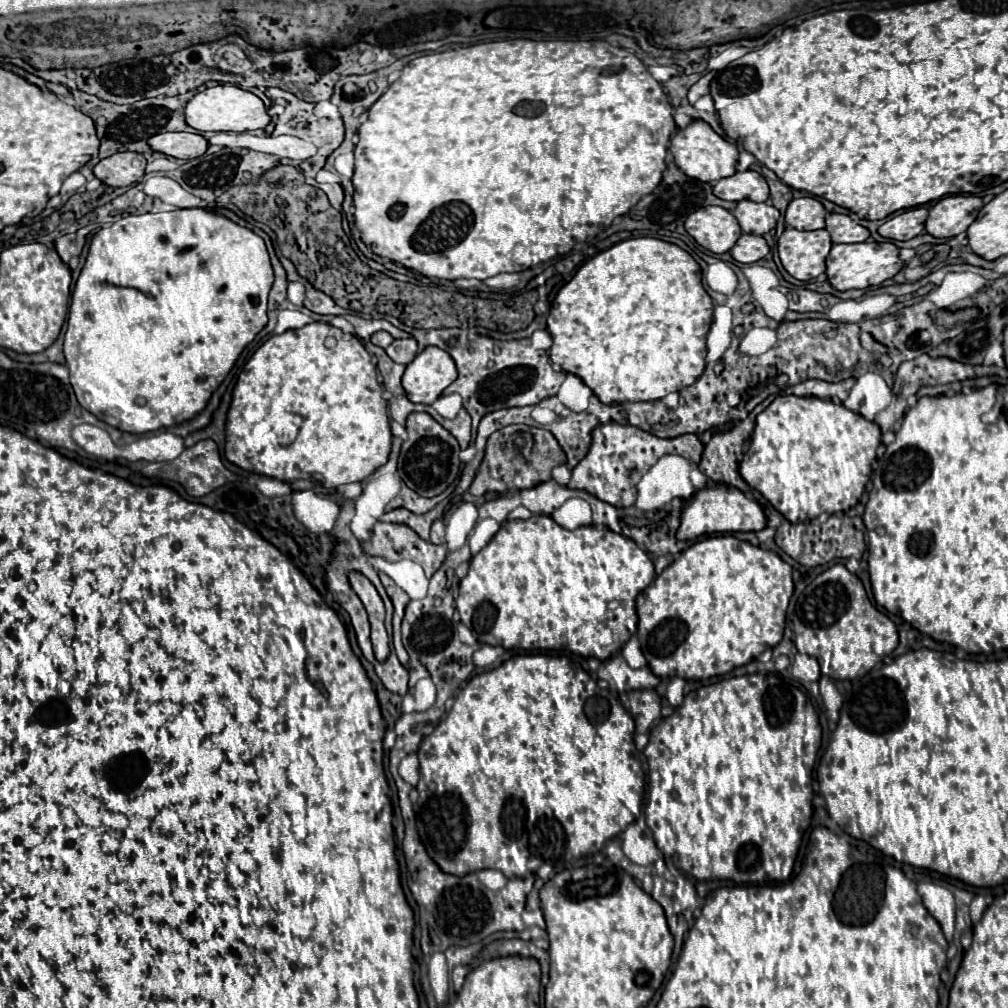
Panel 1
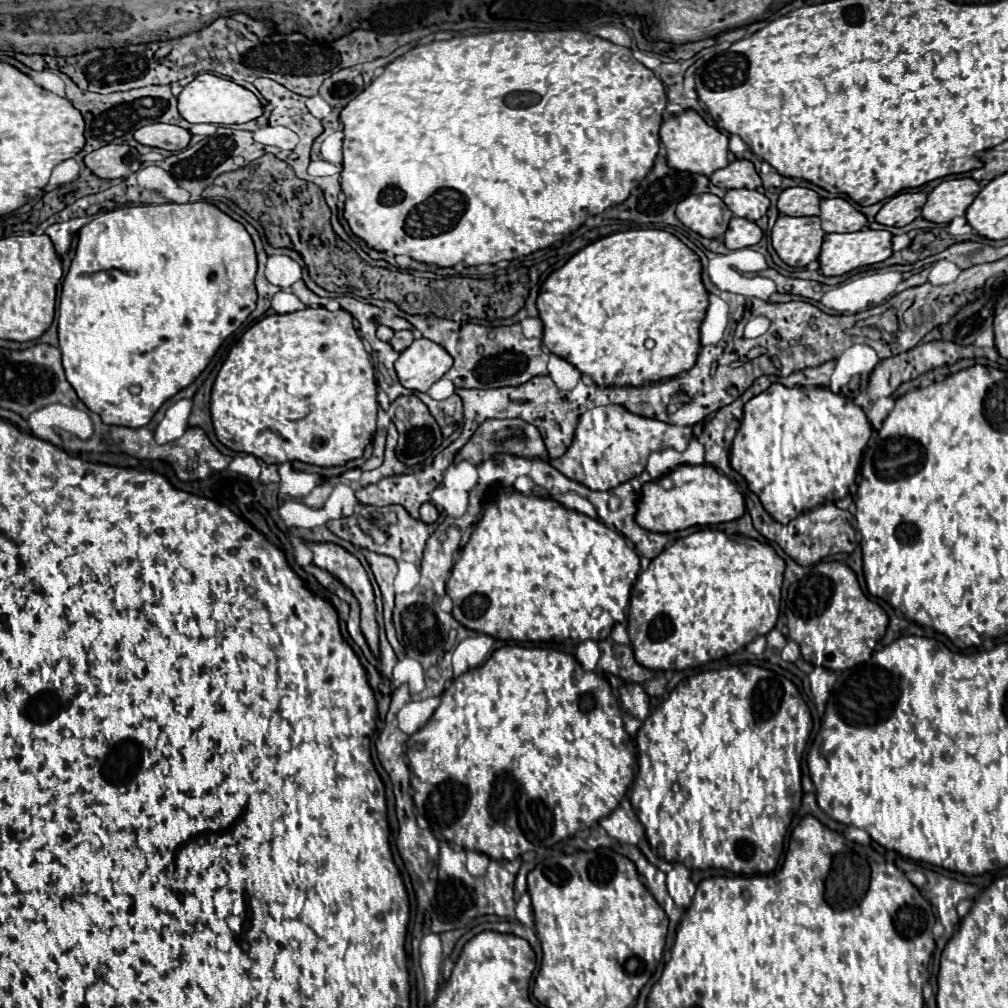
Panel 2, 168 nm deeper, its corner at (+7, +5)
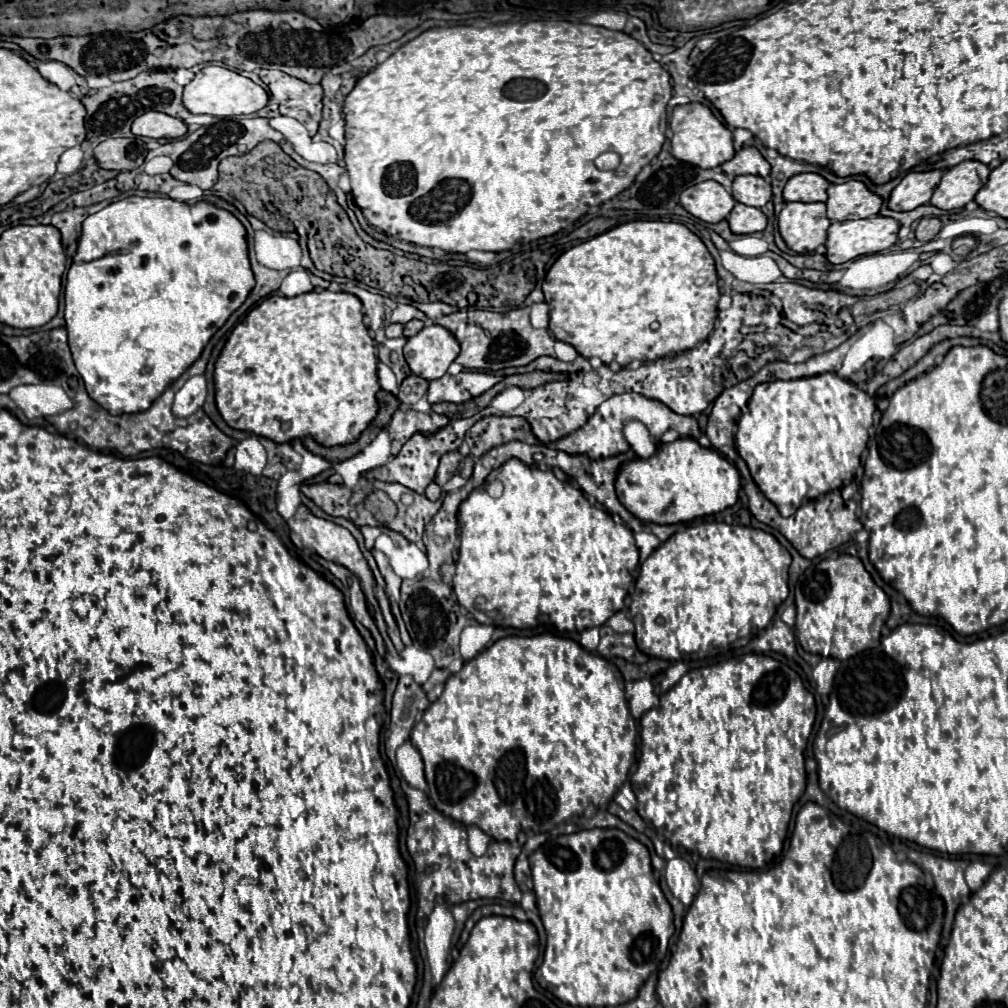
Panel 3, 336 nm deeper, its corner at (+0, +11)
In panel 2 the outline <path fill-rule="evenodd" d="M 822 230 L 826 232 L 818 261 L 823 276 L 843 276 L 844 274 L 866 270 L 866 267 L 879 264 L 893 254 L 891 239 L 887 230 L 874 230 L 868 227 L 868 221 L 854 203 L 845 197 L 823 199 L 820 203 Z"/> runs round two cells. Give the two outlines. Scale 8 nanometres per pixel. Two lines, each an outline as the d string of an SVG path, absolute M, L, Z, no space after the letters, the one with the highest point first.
M845 197L823 199L820 203L822 230L826 233L859 232L868 227L868 221L854 203Z
M869 227L859 230L859 232L843 234L826 233L821 247L821 253L818 257L819 264L821 265L819 271L821 271L823 276L835 277L866 270L866 267L879 264L893 254L893 250L891 250L892 238L893 235L887 230L874 230Z

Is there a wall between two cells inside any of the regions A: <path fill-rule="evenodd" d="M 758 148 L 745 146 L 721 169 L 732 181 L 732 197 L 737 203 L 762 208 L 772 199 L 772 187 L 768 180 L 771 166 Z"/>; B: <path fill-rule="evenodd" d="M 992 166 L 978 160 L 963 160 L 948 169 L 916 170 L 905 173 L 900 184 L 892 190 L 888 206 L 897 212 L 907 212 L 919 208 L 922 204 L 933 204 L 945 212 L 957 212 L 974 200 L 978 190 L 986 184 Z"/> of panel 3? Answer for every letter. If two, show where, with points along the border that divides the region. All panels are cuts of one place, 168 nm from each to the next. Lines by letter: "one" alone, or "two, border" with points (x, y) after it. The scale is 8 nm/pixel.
A: two, border (733, 179), (741, 174), (761, 175), (767, 179)
B: two, border (944, 170), (931, 194), (929, 202)

